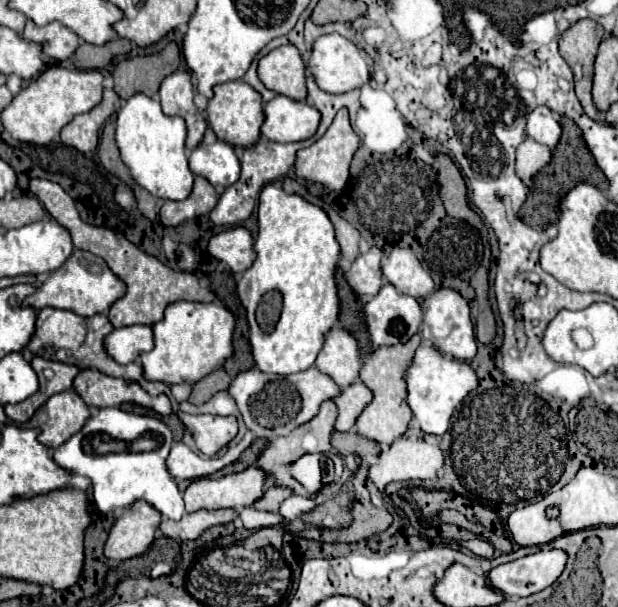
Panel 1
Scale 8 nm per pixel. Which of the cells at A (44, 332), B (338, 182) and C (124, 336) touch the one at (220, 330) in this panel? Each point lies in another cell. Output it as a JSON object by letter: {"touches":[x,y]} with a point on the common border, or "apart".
{"A":{"touches":[148,378]},"B":"apart","C":{"touches":[153,344]}}

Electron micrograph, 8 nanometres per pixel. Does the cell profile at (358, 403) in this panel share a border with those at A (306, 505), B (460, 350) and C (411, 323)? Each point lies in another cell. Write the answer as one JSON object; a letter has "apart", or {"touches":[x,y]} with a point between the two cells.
{"A":"apart","B":"apart","C":"apart"}

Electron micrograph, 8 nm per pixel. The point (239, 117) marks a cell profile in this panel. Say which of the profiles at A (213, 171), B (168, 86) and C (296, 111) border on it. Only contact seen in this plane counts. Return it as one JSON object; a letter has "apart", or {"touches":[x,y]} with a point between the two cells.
{"A":{"touches":[224,142]},"B":{"touches":[206,121]},"C":{"touches":[264,120]}}

